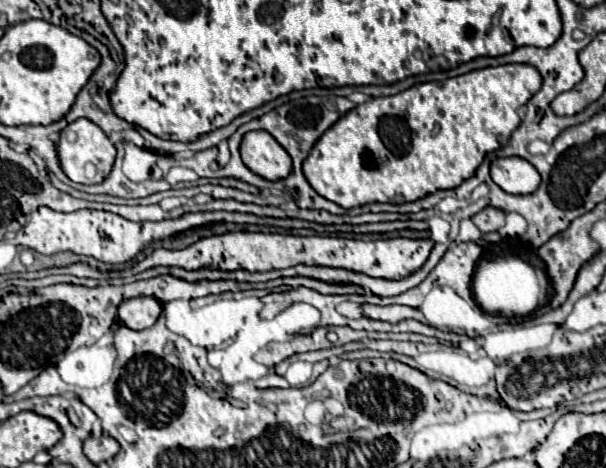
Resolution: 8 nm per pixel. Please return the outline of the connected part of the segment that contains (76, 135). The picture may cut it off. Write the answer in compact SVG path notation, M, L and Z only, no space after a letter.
M77 119L75 123L69 123L59 133L59 161L65 171L65 175L75 183L101 183L109 171L113 169L113 159L117 155L115 145L109 141L109 137L89 119Z

